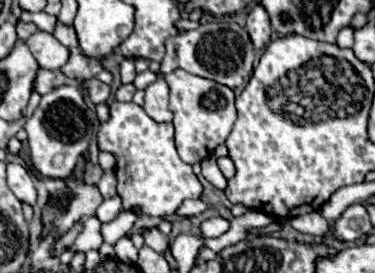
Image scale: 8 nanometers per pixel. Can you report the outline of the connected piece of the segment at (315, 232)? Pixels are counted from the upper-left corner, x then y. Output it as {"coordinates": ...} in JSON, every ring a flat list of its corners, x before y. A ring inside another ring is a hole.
{"coordinates":[[310,212,310,214,304,214,304,216,292,218,290,224,296,230,312,234,312,236,324,236,328,232,328,222,326,222,326,218,320,216,320,212]]}

